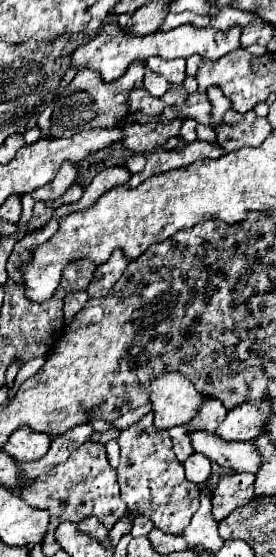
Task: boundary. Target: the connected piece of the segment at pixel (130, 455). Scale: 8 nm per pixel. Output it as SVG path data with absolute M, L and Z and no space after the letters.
M145 414L139 422L121 430L117 444L121 448L121 460L117 468L121 498L129 510L149 510L149 520L155 528L167 534L179 534L183 526L199 506L199 486L185 478L183 464L173 452L173 442L167 430L159 430L153 424L153 414Z

